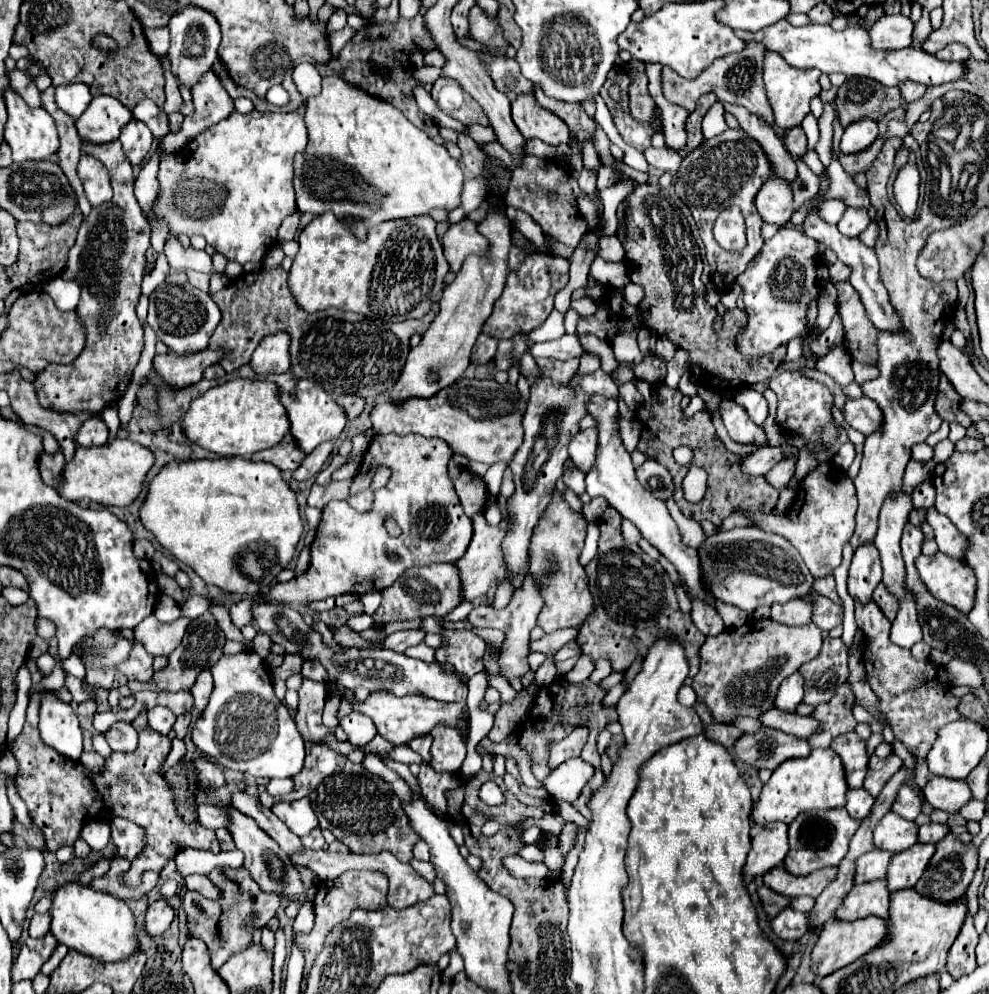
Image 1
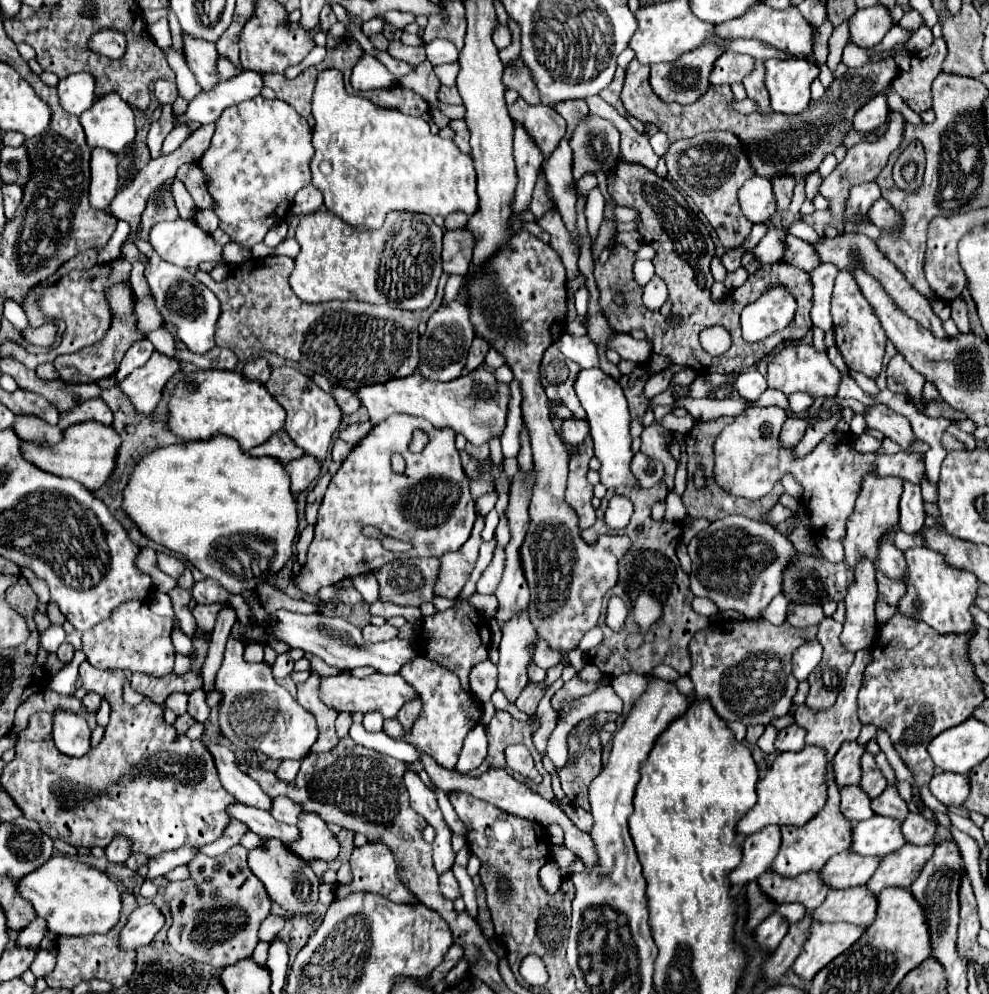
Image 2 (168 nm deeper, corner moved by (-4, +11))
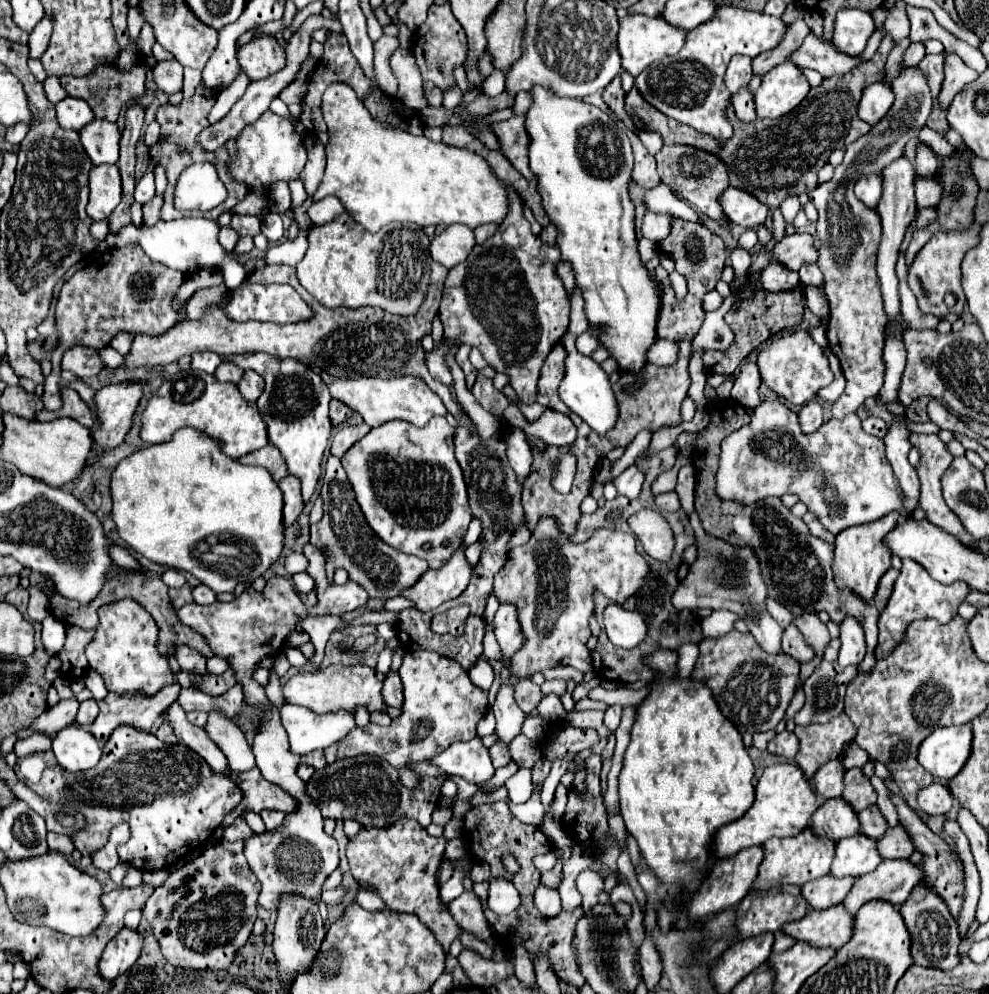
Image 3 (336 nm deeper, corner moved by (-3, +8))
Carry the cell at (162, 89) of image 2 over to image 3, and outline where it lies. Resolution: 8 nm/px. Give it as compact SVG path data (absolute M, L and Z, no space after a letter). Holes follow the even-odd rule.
M164 60L158 62L152 70L154 74L154 82L156 86L166 92L166 94L174 94L178 90L182 90L182 64L178 64L176 60Z

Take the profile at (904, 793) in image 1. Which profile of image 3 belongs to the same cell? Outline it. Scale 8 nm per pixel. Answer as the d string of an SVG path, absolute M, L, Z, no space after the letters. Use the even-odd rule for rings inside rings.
M870 806L862 812L858 812L858 822L860 822L860 834L872 836L872 838L882 838L886 832L886 820L878 812L876 806Z

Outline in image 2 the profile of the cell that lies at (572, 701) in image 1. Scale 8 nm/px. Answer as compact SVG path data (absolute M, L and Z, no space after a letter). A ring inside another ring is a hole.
M597 713L585 721L580 721L579 725L575 725L575 729L567 736L568 757L573 759L571 765L565 765L561 769L557 769L557 775L561 779L561 787L565 791L565 795L569 797L569 801L577 807L583 807L585 811L589 811L589 801L587 801L587 787L589 783L599 775L601 771L601 741L599 741L599 731L597 731L597 723L607 723L607 721L617 721L619 715L617 713Z

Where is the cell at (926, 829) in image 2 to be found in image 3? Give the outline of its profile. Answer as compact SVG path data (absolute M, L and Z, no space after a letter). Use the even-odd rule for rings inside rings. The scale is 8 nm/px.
M900 824L896 828L890 828L886 832L886 836L876 840L876 844L878 844L878 854L882 856L882 860L908 858L914 852L912 840L910 840L910 836L904 832L904 828Z

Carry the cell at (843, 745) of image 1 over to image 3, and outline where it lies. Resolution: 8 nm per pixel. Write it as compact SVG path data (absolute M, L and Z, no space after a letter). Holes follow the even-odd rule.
M832 760L828 764L822 764L822 768L816 770L816 774L810 778L810 784L814 786L814 792L826 800L838 798L842 794L842 776L844 766L840 760Z

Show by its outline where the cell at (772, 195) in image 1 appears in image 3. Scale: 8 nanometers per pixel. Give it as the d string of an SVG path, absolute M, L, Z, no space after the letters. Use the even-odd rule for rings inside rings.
M732 186L722 192L720 204L726 212L726 218L744 228L758 228L766 222L768 216L768 208L762 206L760 200L754 200L754 196L750 196L748 192L742 192Z

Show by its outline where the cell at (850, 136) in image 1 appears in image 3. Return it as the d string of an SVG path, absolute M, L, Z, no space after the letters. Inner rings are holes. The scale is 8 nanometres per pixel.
M884 82L870 84L864 88L862 100L858 104L858 116L870 126L874 126L886 116L892 102L894 102L894 92L890 86L886 86Z

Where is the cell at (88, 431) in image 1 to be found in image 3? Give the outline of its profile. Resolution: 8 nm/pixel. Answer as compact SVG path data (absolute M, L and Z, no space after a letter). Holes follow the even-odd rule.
M62 388L60 394L62 394L64 406L62 406L60 410L56 410L56 412L50 412L50 410L44 408L42 412L38 412L36 420L46 422L46 420L56 420L56 418L68 416L68 418L74 418L76 422L84 424L86 428L92 428L92 426L94 426L94 416L92 416L90 406L88 406L72 388Z

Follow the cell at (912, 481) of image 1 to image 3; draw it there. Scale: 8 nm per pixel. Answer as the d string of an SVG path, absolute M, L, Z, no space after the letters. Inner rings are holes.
M766 400L756 406L750 424L732 432L722 442L716 480L718 496L722 500L736 500L740 504L754 504L768 496L782 496L786 492L792 492L832 534L838 534L856 524L880 520L890 512L906 516L906 508L902 508L902 492L898 492L898 480L890 468L890 462L884 456L884 442L876 436L866 434L856 414L850 414L842 420L830 418L816 432L804 434L798 422L798 414L794 410L784 406L780 400Z

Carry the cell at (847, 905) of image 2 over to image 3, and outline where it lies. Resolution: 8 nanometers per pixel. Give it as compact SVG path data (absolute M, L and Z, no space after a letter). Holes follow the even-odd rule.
M838 904L824 912L808 912L802 920L784 924L780 930L796 942L838 950L850 940L852 924L854 916Z

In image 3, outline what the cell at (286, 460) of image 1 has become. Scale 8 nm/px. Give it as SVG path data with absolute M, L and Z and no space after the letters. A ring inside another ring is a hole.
M266 444L260 450L254 450L238 460L240 464L250 464L250 466L262 466L272 474L274 482L280 482L286 476L286 464L282 462L282 456L278 454L278 448L272 448L272 444Z

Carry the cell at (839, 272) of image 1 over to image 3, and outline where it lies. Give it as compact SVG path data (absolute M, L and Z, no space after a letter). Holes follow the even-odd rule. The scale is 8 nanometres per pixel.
M804 264L798 274L800 274L800 280L802 280L804 284L816 284L816 286L822 286L822 284L824 284L824 276L822 276L822 272L818 270L816 264Z

